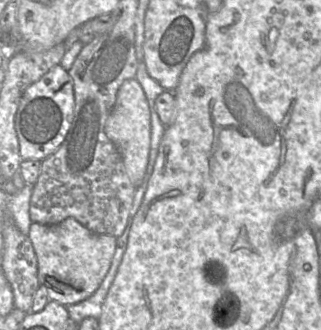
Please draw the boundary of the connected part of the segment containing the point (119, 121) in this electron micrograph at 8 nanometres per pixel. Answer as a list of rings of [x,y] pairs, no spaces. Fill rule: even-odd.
[[[132,78],[120,87],[115,105],[105,125],[106,134],[121,155],[126,172],[135,187],[143,184],[148,176],[152,109],[140,83]]]

